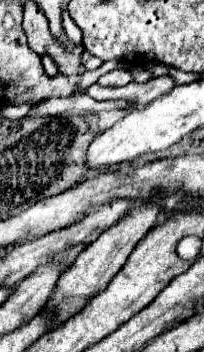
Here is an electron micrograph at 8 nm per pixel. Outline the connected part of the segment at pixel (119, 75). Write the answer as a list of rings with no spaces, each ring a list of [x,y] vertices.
[[[118,68],[118,70],[112,70],[112,72],[104,74],[104,76],[100,76],[98,78],[98,84],[100,86],[124,86],[124,84],[128,84],[132,80],[134,80],[134,76],[132,76],[130,70]]]

